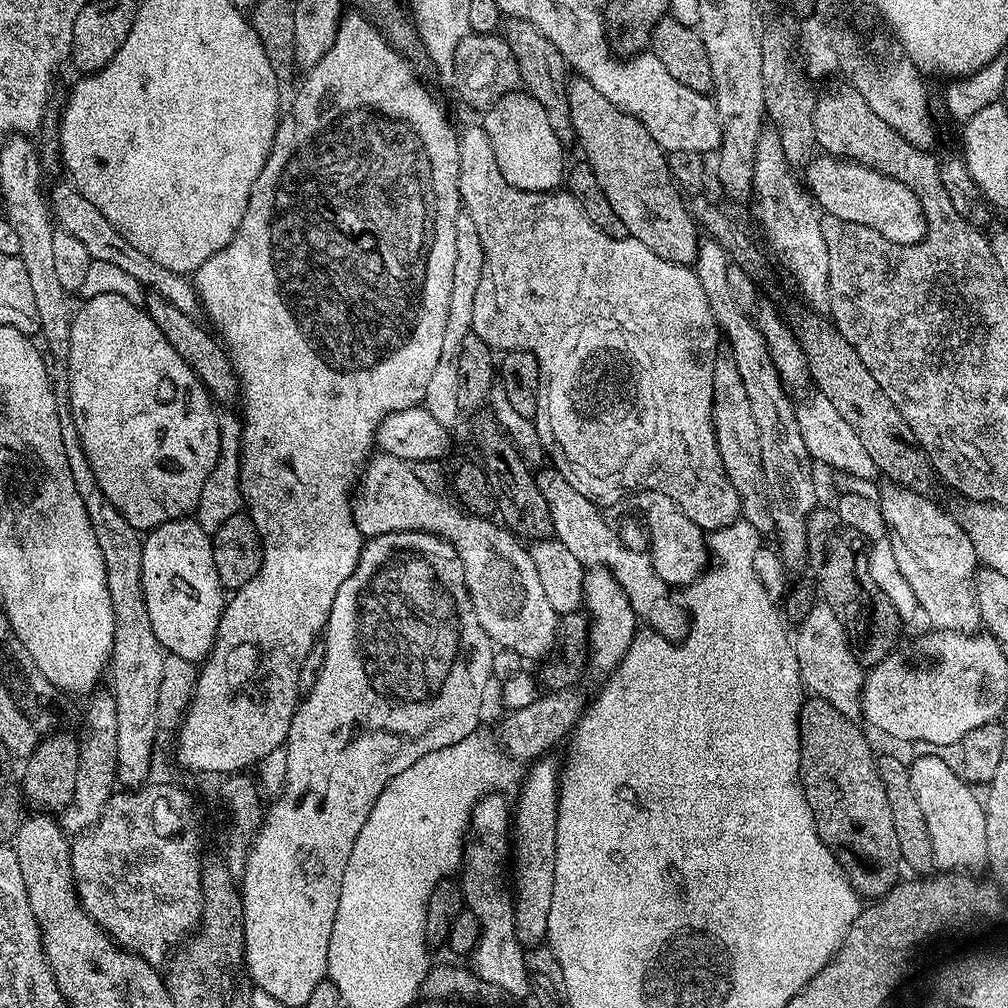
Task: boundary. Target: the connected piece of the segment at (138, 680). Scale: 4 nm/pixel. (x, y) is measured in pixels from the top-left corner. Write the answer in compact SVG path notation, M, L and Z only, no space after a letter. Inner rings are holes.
M60 370L60 373L55 373L54 387L58 418L62 426L62 446L66 446L66 462L70 466L70 474L74 474L74 488L78 490L78 498L82 498L82 506L86 506L94 538L98 538L98 546L106 562L106 586L110 590L110 602L114 606L116 625L110 661L110 676L112 672L110 691L118 706L116 779L124 786L140 786L149 779L148 771L152 768L152 743L156 740L156 732L158 733L156 722L158 685L162 683L162 662L166 655L158 638L154 638L154 630L146 614L146 602L140 585L142 536L134 526L130 526L130 522L126 522L126 518L122 518L122 514L112 505L110 498L102 494L102 486L98 486L98 478L94 478L94 470L90 470L90 462L82 450L78 430L72 421L72 412L68 409L67 371Z

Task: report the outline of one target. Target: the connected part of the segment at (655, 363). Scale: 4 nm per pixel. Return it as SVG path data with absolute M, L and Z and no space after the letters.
M476 122L469 128L459 129L458 182L463 211L482 242L484 255L482 278L479 279L478 290L474 294L473 333L494 350L523 350L538 358L542 377L542 400L546 405L546 412L548 408L548 428L564 455L564 461L558 464L558 468L564 473L566 482L570 482L570 486L574 486L578 494L586 494L586 498L590 498L597 506L618 503L623 492L632 494L637 490L658 490L662 494L670 494L682 514L686 514L686 518L690 518L690 522L694 522L699 528L715 530L733 524L740 516L740 499L734 486L730 486L730 478L722 466L712 425L718 327L695 271L687 264L675 264L658 258L654 250L646 250L646 246L642 246L642 242L637 240L619 240L607 236L605 232L598 230L598 226L594 226L594 222L590 222L586 210L582 210L580 203L567 190L531 192L510 186L506 178L502 178L502 170L498 170L498 162L494 159L494 146L490 146L490 138L483 123Z

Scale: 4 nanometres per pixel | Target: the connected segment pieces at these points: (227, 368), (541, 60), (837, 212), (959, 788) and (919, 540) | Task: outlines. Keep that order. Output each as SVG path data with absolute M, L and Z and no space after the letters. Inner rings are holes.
M155 294L149 295L146 300L148 317L166 334L166 342L178 350L178 358L182 358L194 370L194 374L204 384L204 389L213 401L220 406L232 406L240 399L240 380L236 376L236 367L232 364L232 358L228 355L227 347L211 331L206 332L196 325L193 317L182 314L178 306L166 302L166 298Z
M509 19L503 25L502 35L514 54L514 62L520 71L521 85L528 95L542 102L542 110L546 110L546 118L550 118L550 130L558 134L561 144L571 145L570 142L573 143L576 140L576 131L571 122L568 105L568 80L566 75L564 76L566 65L562 54L558 54L558 46L554 46L554 42L546 38L546 34L542 34L525 20Z
M816 154L806 169L806 187L827 215L870 226L870 230L878 230L890 242L913 244L924 236L926 225L920 199L908 184L898 182L895 175L878 172L863 162Z
M920 756L911 761L908 770L910 786L914 786L914 798L918 798L926 830L930 832L935 867L940 870L976 870L972 868L981 867L987 858L986 814L981 797L978 794L976 797L977 789L953 765L952 768L940 756Z
M884 482L881 486L878 503L888 523L886 540L892 543L892 560L933 629L975 633L982 623L974 587L978 567L974 542L953 513L943 512L928 498L900 483Z

